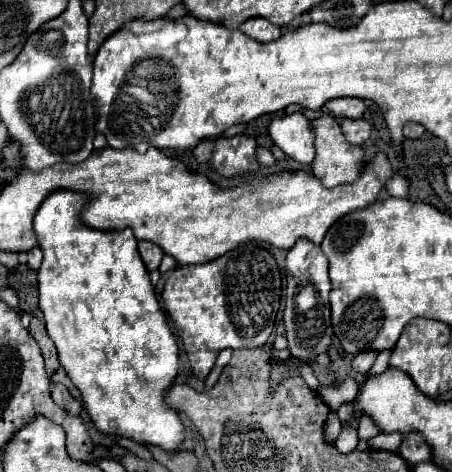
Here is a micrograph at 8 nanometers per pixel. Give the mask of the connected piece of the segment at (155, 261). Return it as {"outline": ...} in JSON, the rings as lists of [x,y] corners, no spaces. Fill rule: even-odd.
{"outline":[[[139,241],[139,253],[141,253],[141,259],[143,259],[147,271],[155,271],[163,259],[161,247],[155,243],[149,243],[149,241]]]}

